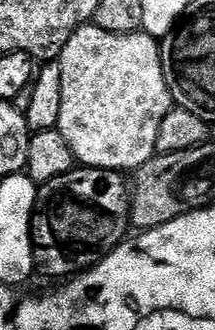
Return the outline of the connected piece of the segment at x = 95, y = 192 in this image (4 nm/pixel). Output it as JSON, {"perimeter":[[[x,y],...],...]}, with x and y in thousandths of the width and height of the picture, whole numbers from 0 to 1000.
{"perimeter":[[[349,506],[298,530],[205,555],[177,576],[158,648],[140,667],[140,739],[158,748],[158,809],[181,830],[307,845],[358,833],[498,779],[563,730],[591,727],[605,682],[605,597],[595,548],[526,512]]]}

